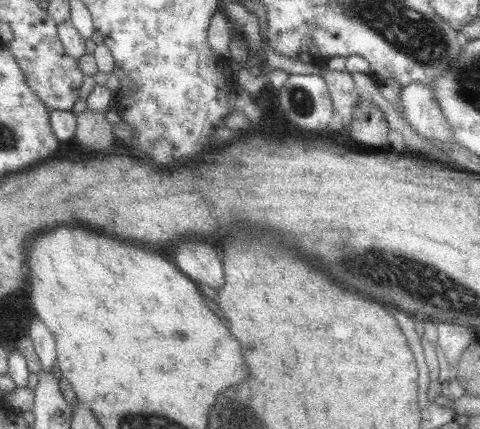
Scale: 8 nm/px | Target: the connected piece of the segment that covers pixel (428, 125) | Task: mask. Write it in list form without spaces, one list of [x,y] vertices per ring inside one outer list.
[[[412,82],[402,86],[398,98],[401,116],[418,136],[436,142],[454,142],[430,85]]]

